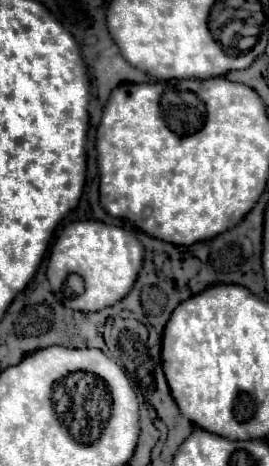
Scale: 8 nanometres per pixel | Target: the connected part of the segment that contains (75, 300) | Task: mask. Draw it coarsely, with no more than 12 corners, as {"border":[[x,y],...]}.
{"border":[[103,221],[59,233],[47,279],[91,313],[131,291],[143,245]]}

